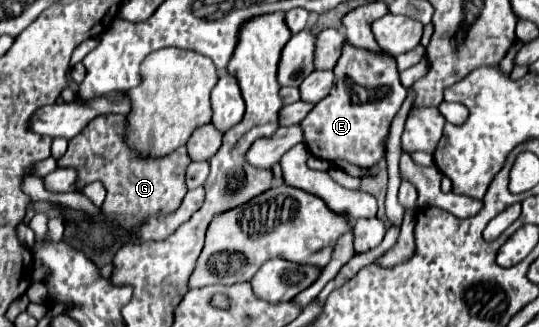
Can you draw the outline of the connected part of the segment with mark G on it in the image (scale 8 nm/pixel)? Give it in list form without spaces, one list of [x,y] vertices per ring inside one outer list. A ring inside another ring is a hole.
[[[121,114],[97,116],[97,120],[91,120],[89,128],[81,132],[81,136],[69,140],[69,148],[57,160],[57,166],[59,168],[69,166],[77,172],[75,182],[77,192],[81,192],[83,186],[87,186],[93,180],[103,182],[107,190],[103,208],[105,216],[127,230],[135,230],[151,216],[167,216],[179,208],[183,196],[187,194],[185,170],[191,160],[185,148],[177,148],[175,152],[155,160],[137,158],[133,152],[129,152],[123,134],[125,134],[125,116]]]

